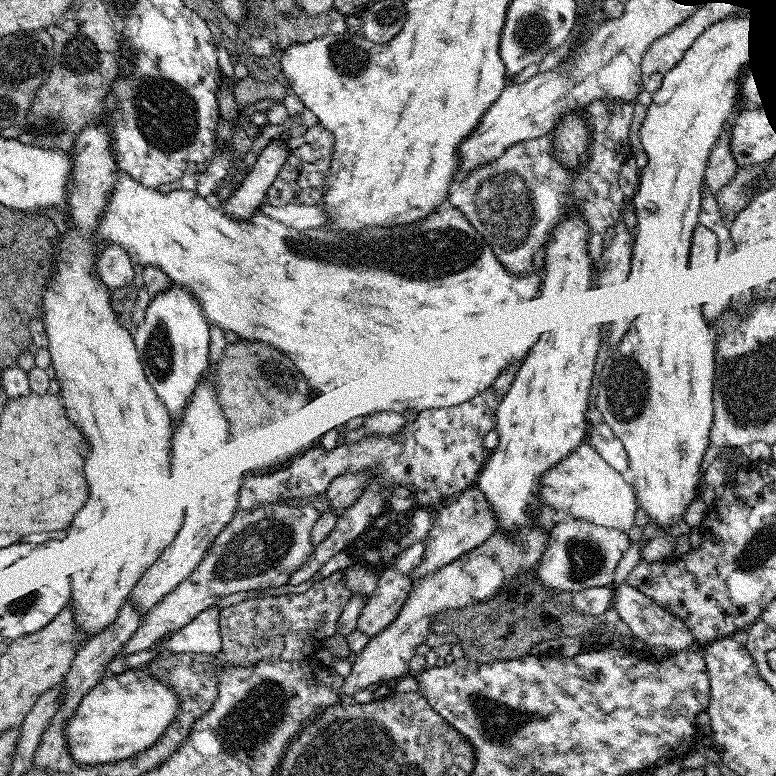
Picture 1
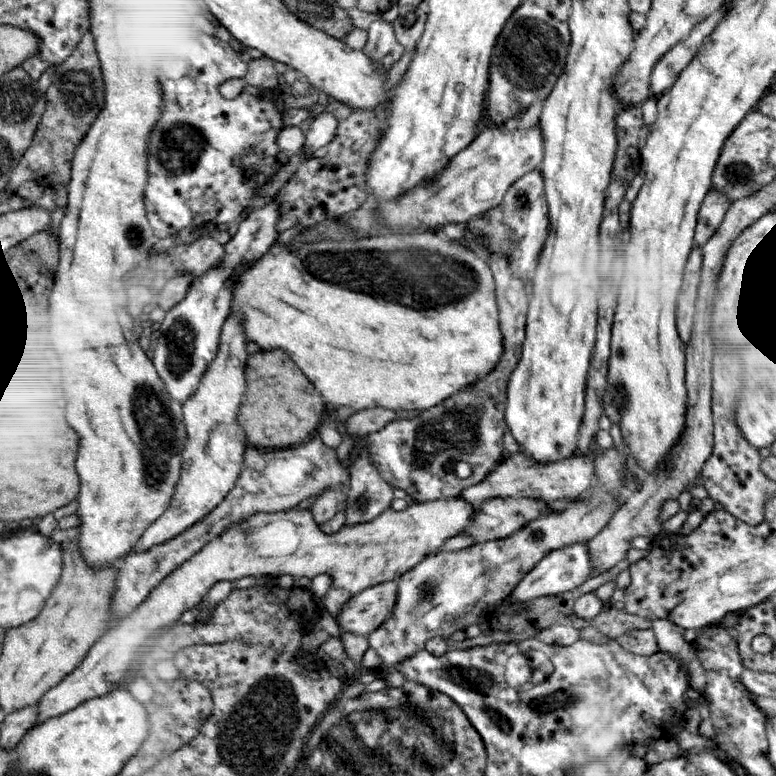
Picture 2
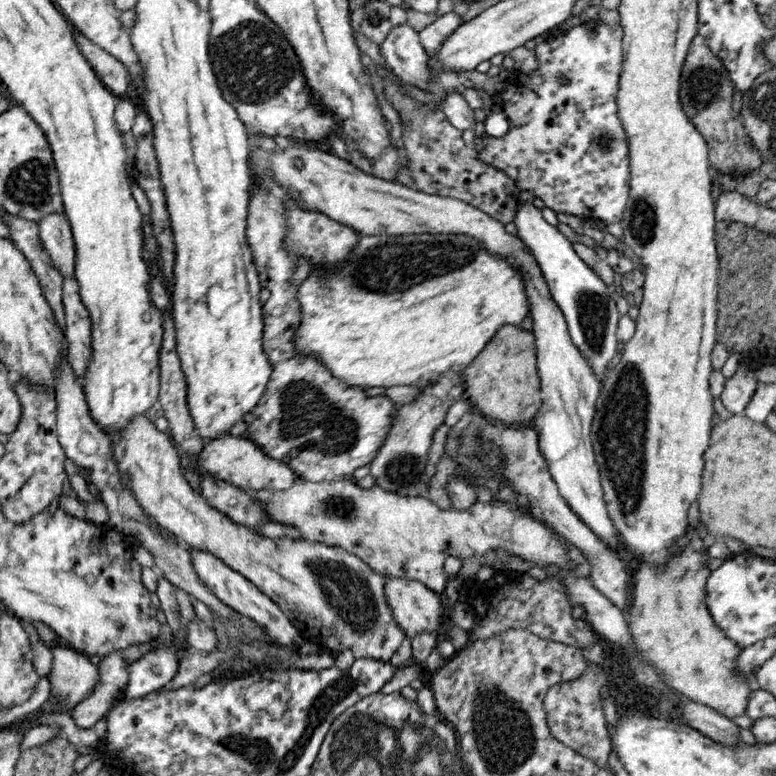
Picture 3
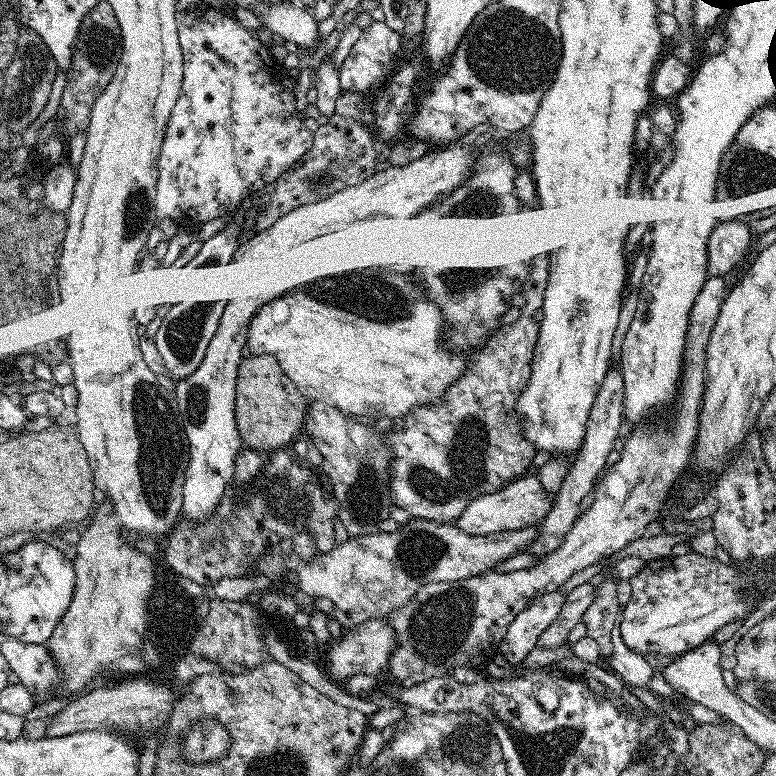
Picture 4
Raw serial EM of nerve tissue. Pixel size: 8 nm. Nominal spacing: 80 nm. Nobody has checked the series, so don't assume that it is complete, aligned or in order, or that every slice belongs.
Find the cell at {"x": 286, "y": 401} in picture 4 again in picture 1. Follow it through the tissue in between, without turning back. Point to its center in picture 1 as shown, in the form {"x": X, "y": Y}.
{"x": 259, "y": 388}

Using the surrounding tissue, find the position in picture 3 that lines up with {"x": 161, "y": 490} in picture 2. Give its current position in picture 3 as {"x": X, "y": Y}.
{"x": 617, "y": 497}

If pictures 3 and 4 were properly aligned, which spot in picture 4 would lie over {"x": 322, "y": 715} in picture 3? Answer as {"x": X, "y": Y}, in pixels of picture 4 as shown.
{"x": 494, "y": 716}

